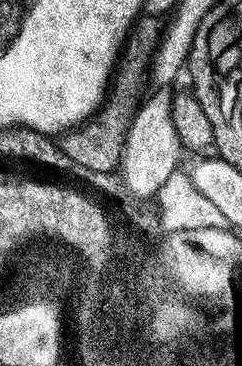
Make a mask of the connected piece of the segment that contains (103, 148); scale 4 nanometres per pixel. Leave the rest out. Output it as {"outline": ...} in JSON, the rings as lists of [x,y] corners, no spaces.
{"outline":[[[141,16],[129,29],[128,36],[125,37],[118,53],[114,76],[111,78],[104,104],[83,125],[67,130],[59,138],[60,149],[70,155],[76,163],[93,171],[117,172],[121,168],[127,131],[145,96],[144,84],[146,86],[149,84],[152,56],[160,46],[161,36],[162,21],[159,16]]]}

